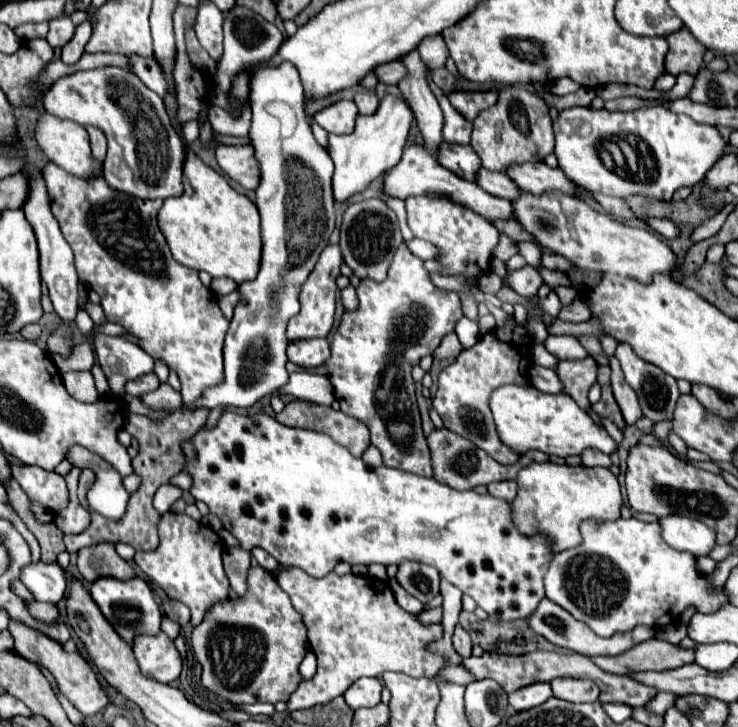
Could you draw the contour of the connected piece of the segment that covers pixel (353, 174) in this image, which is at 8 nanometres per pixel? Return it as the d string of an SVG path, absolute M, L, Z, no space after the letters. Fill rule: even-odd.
M386 94L380 100L380 106L374 114L370 116L358 116L356 118L356 128L350 136L328 136L330 140L330 158L334 162L334 178L332 178L332 188L334 188L334 200L344 202L350 196L366 190L366 186L382 176L386 170L396 166L402 158L402 148L408 140L410 124L412 124L412 108L402 96Z

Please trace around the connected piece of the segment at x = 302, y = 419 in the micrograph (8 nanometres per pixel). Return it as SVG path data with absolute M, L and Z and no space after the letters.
M292 400L284 406L280 414L276 414L276 420L284 426L328 434L338 444L346 446L356 458L362 456L362 452L370 446L370 432L366 430L366 426L360 420L350 418L340 410L334 410L332 406Z

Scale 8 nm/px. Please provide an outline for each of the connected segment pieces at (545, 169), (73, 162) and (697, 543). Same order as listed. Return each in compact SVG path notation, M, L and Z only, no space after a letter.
M526 162L522 166L510 166L506 170L512 182L516 182L522 190L532 194L544 194L548 190L560 190L564 194L574 194L576 184L570 182L560 168L550 168L544 162Z
M44 112L40 122L38 122L38 128L36 128L36 140L38 140L40 148L44 150L44 154L50 158L50 162L60 166L68 174L74 174L74 176L84 178L84 180L102 176L102 162L92 158L90 140L88 140L88 132L86 132L84 126L80 126L76 122L60 120L60 118Z
M668 514L666 518L658 518L658 524L664 542L668 542L676 550L684 550L694 556L706 556L716 546L714 530L698 520Z

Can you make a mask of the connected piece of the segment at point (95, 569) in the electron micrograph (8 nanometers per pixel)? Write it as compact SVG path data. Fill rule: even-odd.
M108 542L90 546L90 548L82 548L78 552L78 570L80 570L82 578L90 584L104 576L112 576L118 580L136 576L134 568L126 560L122 560L116 554L114 544L108 544Z

